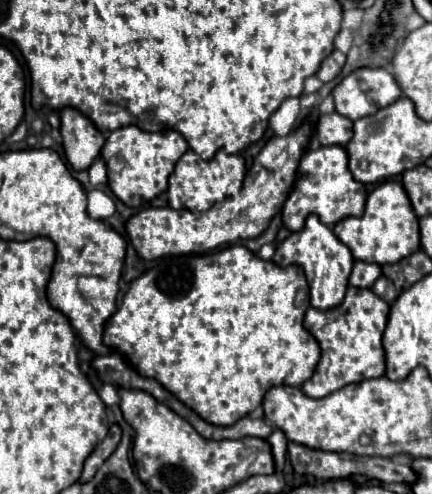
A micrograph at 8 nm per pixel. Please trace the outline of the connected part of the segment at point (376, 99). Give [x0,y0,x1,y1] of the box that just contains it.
[332,67,400,121]

